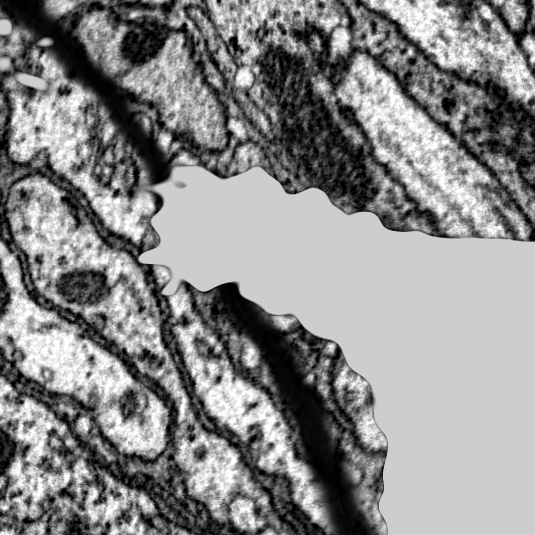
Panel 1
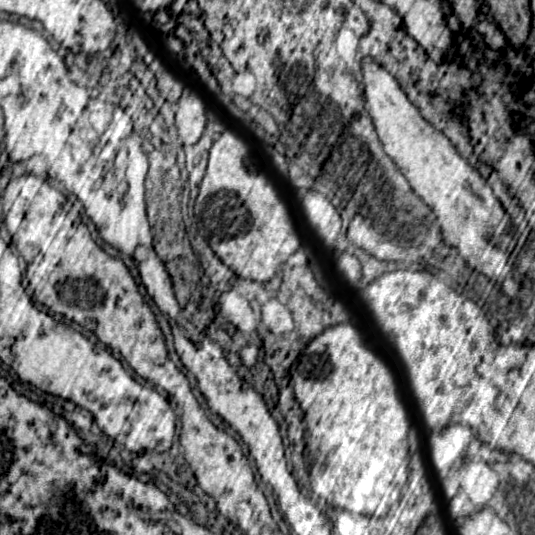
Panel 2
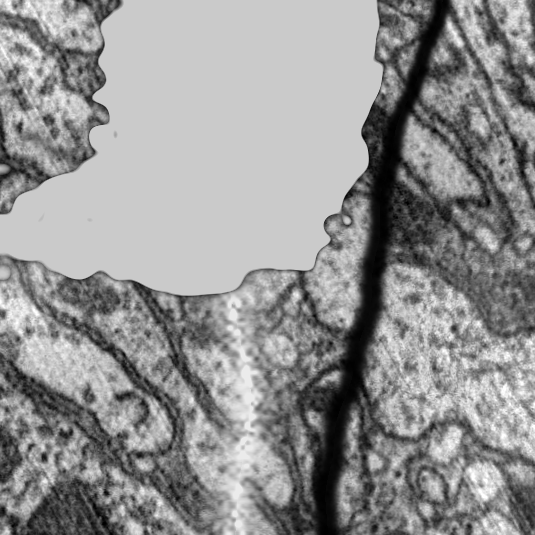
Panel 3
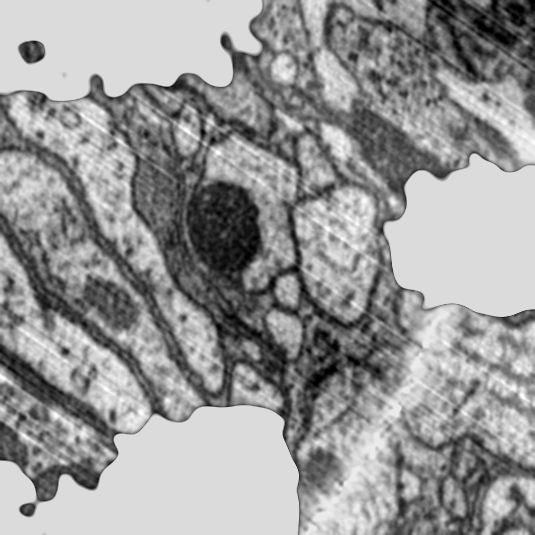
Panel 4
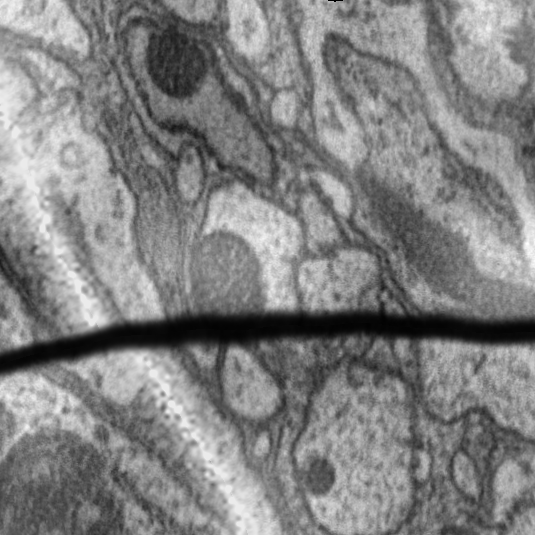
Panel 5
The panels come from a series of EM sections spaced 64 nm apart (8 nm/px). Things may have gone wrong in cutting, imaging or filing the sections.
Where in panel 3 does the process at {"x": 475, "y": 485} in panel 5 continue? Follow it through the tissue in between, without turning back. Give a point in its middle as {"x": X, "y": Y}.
{"x": 431, "y": 487}

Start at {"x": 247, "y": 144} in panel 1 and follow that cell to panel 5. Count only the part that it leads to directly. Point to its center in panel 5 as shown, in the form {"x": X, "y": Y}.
{"x": 321, "y": 231}

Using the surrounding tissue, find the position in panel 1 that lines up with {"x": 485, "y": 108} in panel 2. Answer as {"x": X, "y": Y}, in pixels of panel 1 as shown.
{"x": 490, "y": 106}

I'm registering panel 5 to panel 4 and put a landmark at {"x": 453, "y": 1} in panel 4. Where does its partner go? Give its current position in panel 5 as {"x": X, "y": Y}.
{"x": 452, "y": 35}

